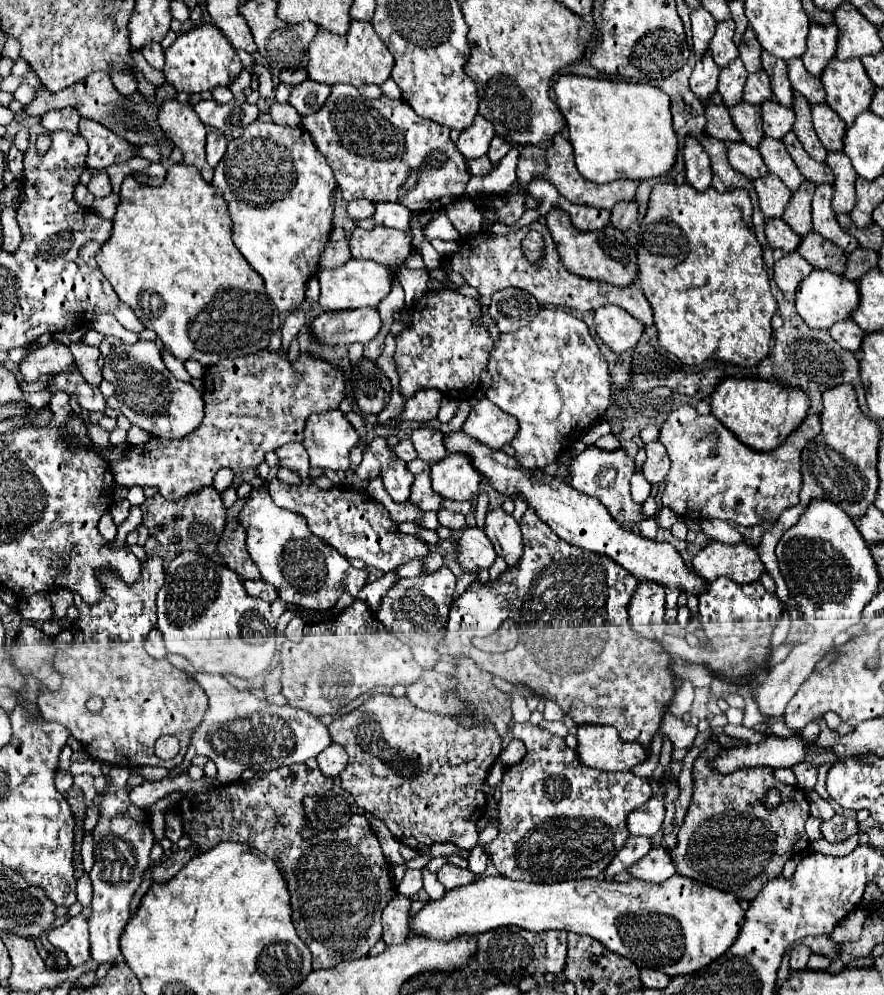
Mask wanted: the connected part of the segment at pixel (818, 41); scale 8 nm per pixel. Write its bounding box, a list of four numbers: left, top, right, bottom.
[802,23,840,77]

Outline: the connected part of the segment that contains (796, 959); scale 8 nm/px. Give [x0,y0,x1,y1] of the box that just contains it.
[790,945,810,969]

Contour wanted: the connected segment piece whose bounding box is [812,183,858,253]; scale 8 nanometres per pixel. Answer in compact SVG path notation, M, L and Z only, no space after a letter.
M828 183L816 187L812 199L812 223L814 231L842 247L846 253L852 253L858 247L856 239L852 239L852 235L848 235L836 221L836 213L832 211L832 185Z

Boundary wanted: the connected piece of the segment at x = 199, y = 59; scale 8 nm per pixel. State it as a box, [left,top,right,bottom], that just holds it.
[162,23,242,95]

